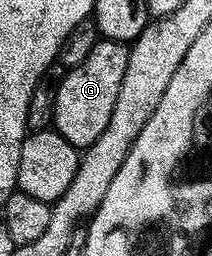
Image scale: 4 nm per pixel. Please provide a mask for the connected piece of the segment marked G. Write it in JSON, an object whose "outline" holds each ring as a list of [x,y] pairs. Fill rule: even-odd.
{"outline":[[[99,39],[95,47],[91,47],[87,59],[68,69],[59,83],[51,125],[56,133],[63,135],[63,139],[67,139],[67,143],[74,145],[78,151],[84,151],[95,143],[95,139],[99,139],[99,135],[111,121],[119,87],[126,74],[129,51],[130,46],[126,42]]]}

